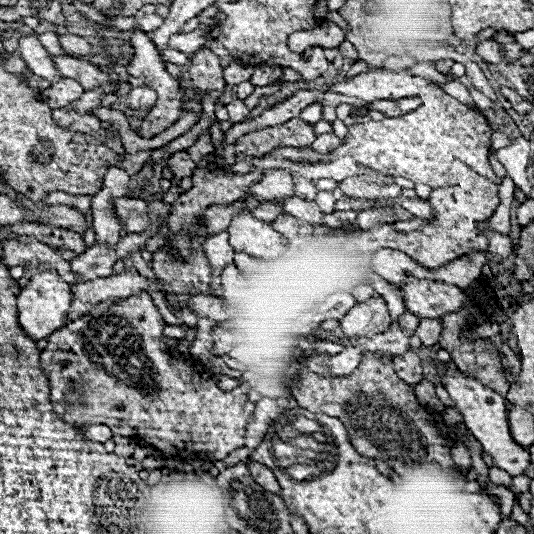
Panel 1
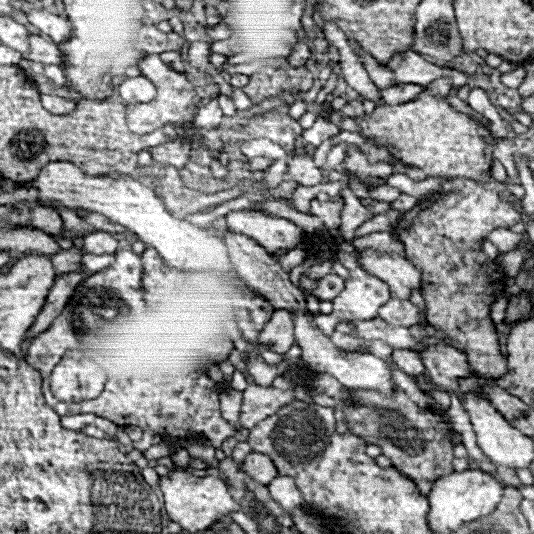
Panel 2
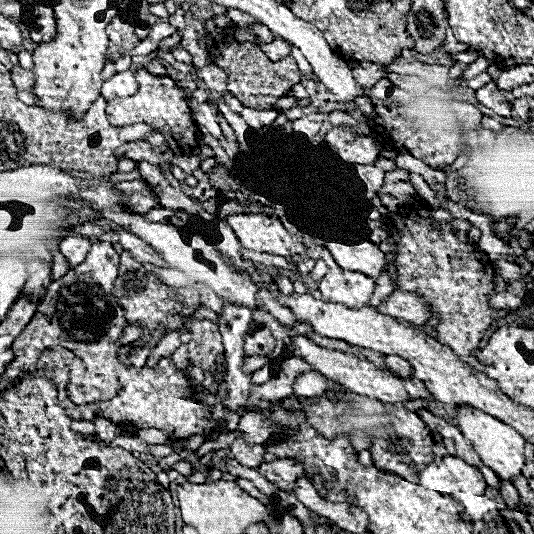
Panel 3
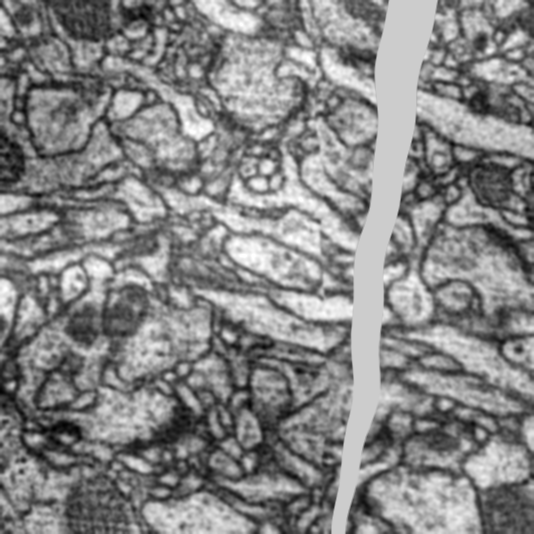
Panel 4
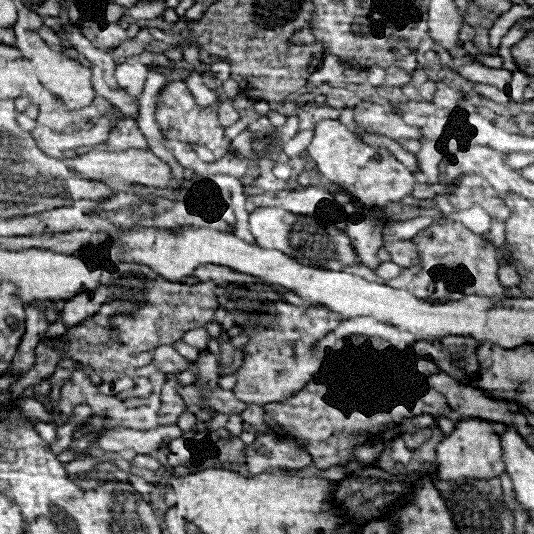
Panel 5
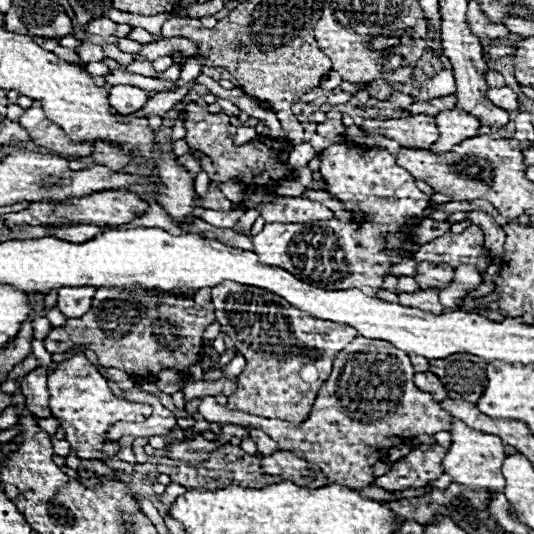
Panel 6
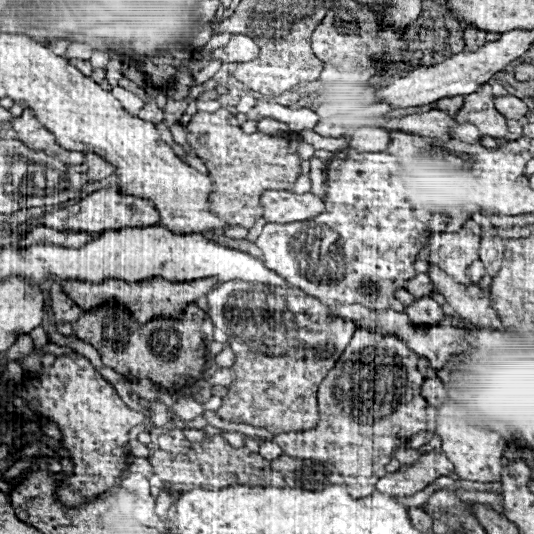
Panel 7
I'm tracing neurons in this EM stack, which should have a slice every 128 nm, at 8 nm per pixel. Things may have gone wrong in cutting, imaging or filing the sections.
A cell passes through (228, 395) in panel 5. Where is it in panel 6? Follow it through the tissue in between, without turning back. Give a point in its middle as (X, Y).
(370, 404)

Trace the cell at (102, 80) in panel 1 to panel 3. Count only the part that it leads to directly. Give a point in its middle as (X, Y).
(9, 35)

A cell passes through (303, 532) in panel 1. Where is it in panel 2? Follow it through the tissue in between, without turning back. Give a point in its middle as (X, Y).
(284, 490)

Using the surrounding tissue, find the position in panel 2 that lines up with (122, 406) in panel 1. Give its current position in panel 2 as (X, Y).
(117, 392)

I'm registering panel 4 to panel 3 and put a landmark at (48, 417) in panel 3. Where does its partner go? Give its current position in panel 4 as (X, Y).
(10, 425)

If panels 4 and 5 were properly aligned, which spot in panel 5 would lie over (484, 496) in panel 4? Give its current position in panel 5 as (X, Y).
(451, 493)

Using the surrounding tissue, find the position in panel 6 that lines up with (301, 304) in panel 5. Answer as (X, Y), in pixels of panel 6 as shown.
(305, 319)

